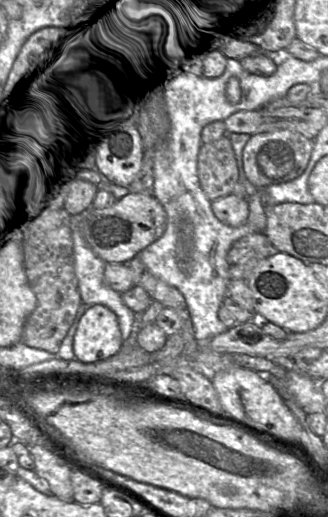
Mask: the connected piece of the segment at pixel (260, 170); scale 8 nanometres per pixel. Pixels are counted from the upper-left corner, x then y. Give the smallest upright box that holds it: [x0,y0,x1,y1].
[242,129,312,189]

